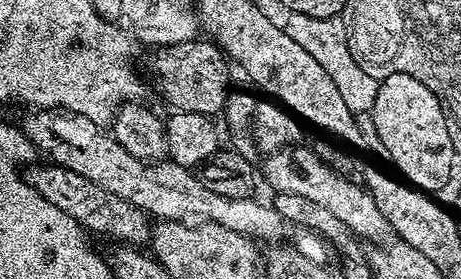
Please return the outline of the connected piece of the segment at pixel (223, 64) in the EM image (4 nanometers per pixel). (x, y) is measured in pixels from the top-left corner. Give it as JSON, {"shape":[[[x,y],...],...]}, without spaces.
{"shape":[[[195,39],[163,45],[151,53],[154,53],[150,57],[150,77],[154,80],[154,89],[171,105],[171,110],[207,115],[221,114],[225,110],[226,96],[232,91],[231,66],[226,54],[213,41]]]}

